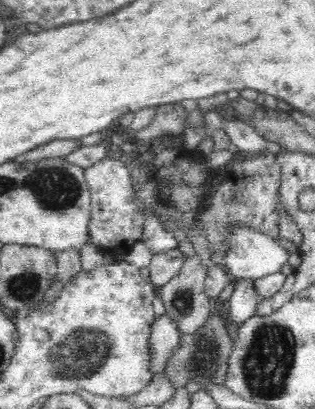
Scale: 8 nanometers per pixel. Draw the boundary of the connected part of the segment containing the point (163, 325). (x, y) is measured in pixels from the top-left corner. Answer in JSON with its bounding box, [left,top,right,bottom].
[147,312,182,379]

